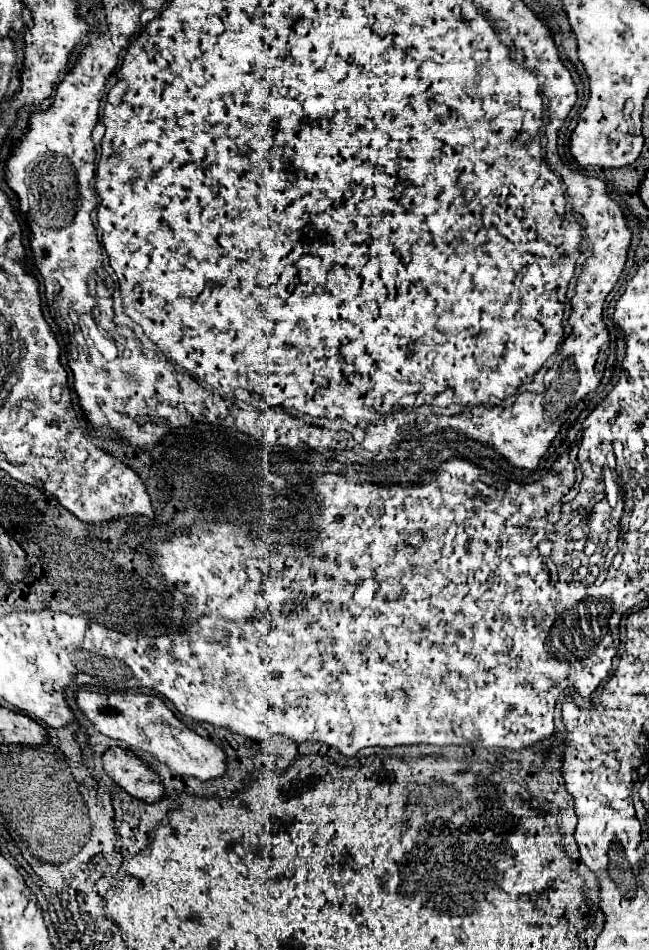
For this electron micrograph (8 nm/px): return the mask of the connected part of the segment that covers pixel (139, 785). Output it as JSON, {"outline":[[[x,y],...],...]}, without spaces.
{"outline":[[[120,747],[108,749],[102,755],[102,767],[116,785],[136,799],[154,803],[164,793],[158,777],[132,751]]]}

